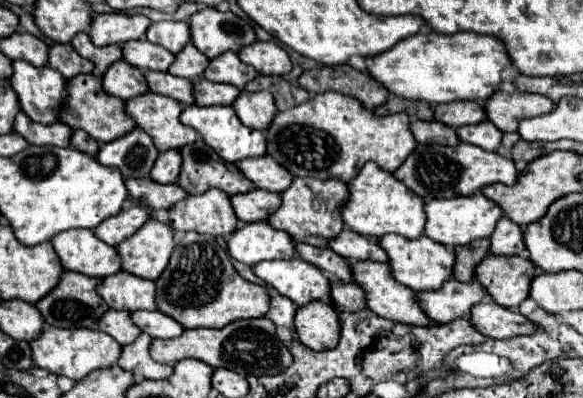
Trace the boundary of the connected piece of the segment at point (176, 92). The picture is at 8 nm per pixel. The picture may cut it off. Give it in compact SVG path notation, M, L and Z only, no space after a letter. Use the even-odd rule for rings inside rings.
M145 73L147 81L149 81L149 91L159 93L159 95L167 95L177 99L183 105L195 105L195 97L193 97L193 81L191 79L181 79L175 77L171 73Z

